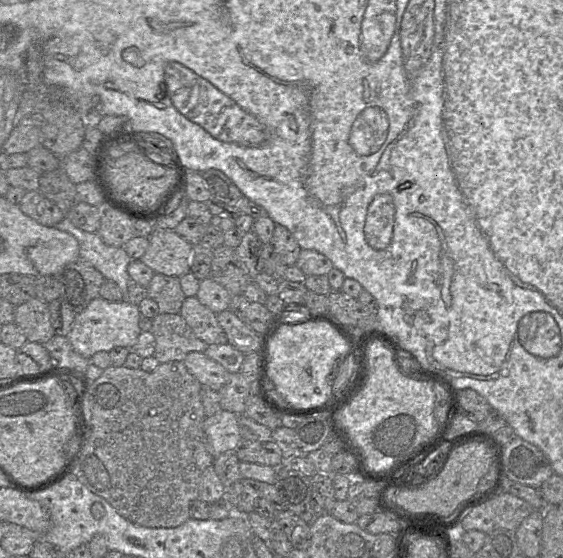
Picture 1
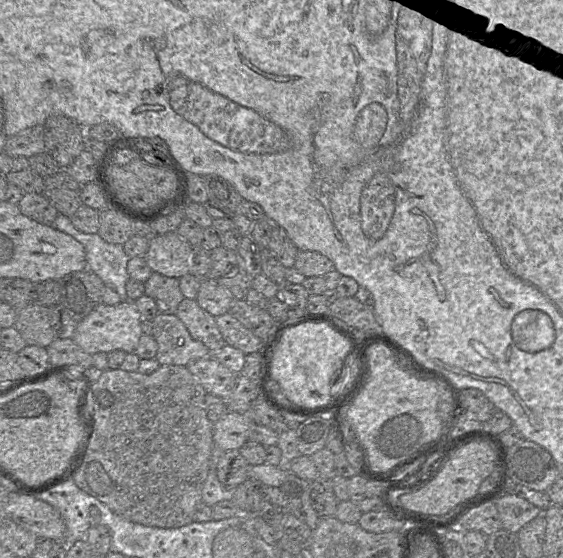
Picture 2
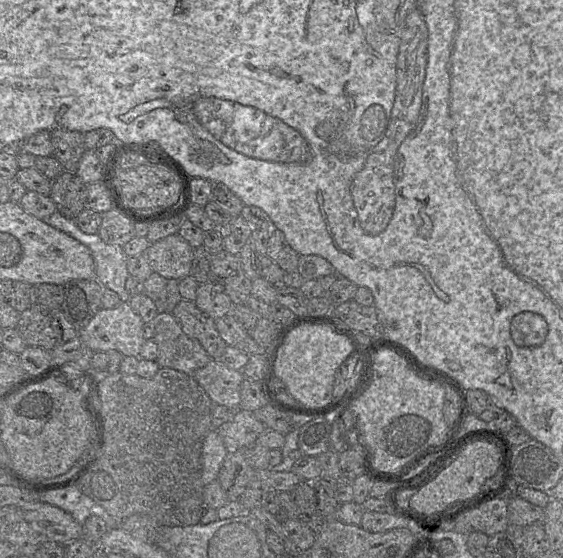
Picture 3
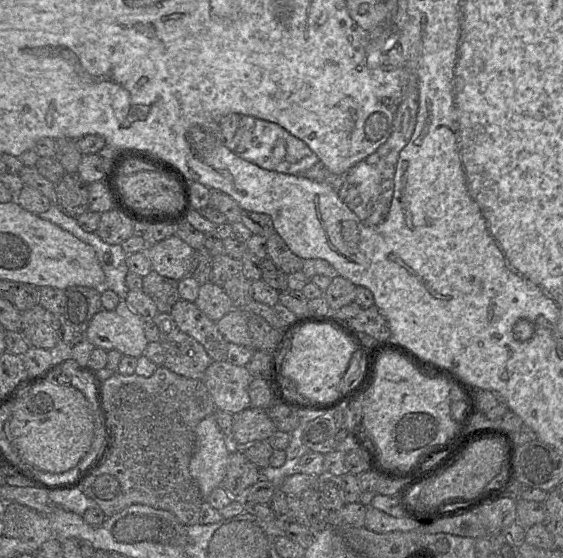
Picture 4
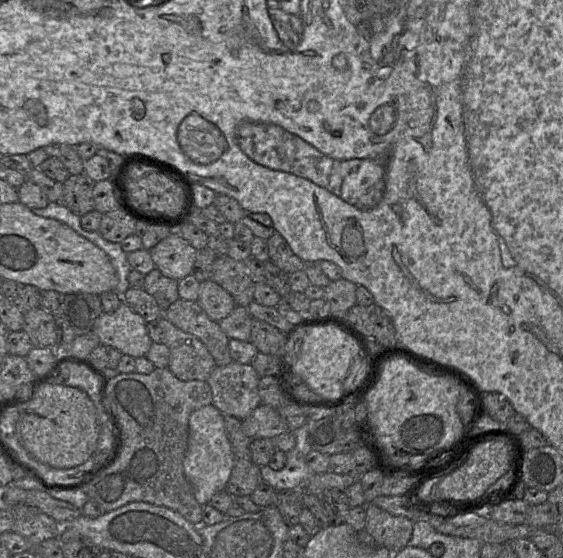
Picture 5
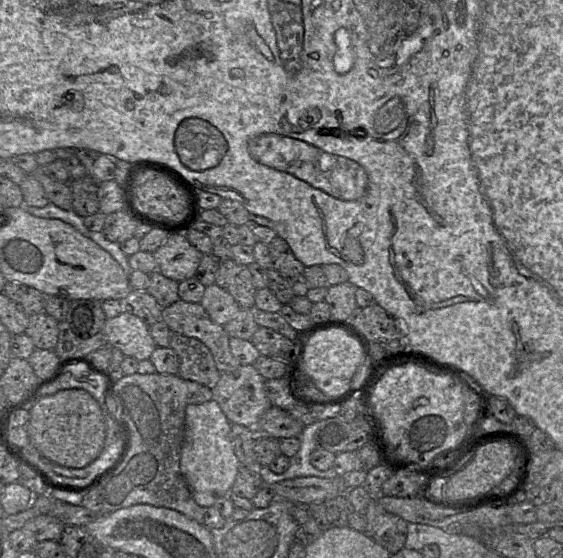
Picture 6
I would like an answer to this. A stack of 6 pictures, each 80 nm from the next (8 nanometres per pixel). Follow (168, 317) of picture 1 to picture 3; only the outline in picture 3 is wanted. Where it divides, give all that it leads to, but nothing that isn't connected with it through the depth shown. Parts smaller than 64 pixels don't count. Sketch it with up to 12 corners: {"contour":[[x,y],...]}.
{"contour":[[172,313],[151,322],[159,367],[193,374],[212,359]]}

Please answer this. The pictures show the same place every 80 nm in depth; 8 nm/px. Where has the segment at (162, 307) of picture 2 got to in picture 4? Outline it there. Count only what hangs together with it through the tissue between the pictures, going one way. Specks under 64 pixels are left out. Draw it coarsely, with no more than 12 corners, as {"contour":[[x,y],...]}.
{"contour":[[154,270],[142,290],[158,312],[170,313],[180,299],[178,281]]}

